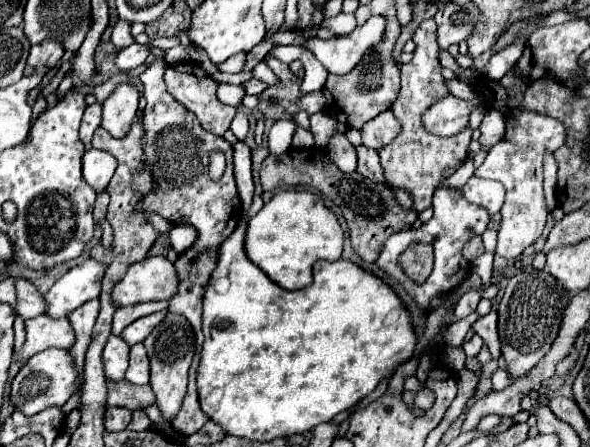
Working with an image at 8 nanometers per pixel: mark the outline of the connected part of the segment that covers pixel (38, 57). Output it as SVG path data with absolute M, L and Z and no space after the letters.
M45 39L37 45L31 47L31 53L29 53L29 65L31 67L37 67L37 65L49 65L49 67L55 67L59 63L59 59L63 57L65 49L61 45L61 41L55 41L55 39Z

